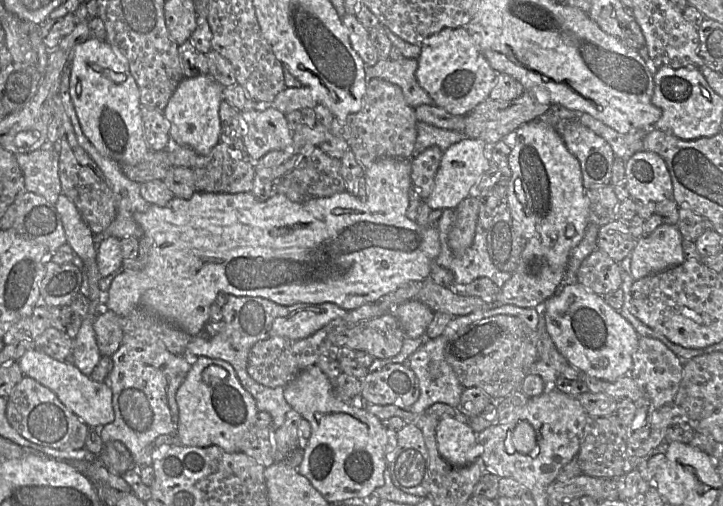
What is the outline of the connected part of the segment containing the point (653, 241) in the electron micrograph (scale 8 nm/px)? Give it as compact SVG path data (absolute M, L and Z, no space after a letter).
M663 224L652 233L638 238L631 252L633 279L682 264L685 261L682 241L683 236L677 225L668 224Z

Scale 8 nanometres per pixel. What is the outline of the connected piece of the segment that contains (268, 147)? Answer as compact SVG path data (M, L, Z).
M273 106L263 110L247 110L240 112L247 125L244 146L253 162L260 160L266 153L283 150L292 142L292 130L285 114Z

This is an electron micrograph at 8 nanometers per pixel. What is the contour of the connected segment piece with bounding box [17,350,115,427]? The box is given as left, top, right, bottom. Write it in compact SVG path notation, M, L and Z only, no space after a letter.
M27 351L17 361L24 376L31 377L52 390L59 400L88 427L102 427L113 422L112 390L105 382L92 380L70 361L58 361L43 352Z

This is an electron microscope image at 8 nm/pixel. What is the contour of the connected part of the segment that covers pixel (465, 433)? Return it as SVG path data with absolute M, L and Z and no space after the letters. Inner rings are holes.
M440 417L436 429L440 454L452 465L464 466L482 454L477 433L466 423L464 417Z

